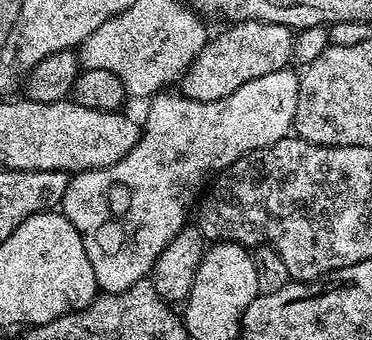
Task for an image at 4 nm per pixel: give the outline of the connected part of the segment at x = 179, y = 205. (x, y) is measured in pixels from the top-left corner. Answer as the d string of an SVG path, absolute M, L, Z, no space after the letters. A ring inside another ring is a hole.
M291 68L279 69L270 75L262 75L258 79L250 79L250 83L242 83L242 87L238 87L238 91L234 91L229 97L223 97L221 101L195 101L176 91L173 91L173 93L161 91L151 98L150 104L152 106L148 109L148 118L142 121L143 132L140 134L139 143L121 161L113 165L107 165L105 169L85 169L77 172L69 180L66 195L62 202L62 212L67 217L68 222L78 231L78 235L86 247L86 255L90 259L90 267L94 267L97 286L104 293L125 293L131 285L137 285L138 282L145 280L151 274L153 267L156 266L156 258L160 256L160 252L167 247L173 235L179 229L184 228L186 224L184 209L190 208L192 200L196 196L199 198L205 192L206 186L213 180L214 175L233 165L240 157L244 157L256 149L265 149L268 145L278 143L293 132L296 123L298 95L300 94L300 77L297 74L292 74L292 72Z

